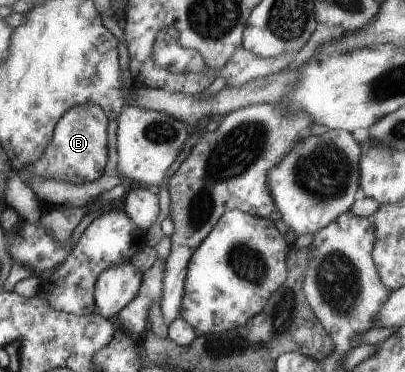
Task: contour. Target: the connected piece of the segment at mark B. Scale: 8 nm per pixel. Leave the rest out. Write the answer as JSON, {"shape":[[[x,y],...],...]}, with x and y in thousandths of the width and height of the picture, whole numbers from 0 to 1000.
{"shape":[[[193,280],[151,315],[109,417],[77,446],[54,452],[44,470],[79,508],[74,481],[84,470],[109,481],[198,492],[227,492],[252,476],[262,417],[267,417],[267,315],[249,285],[237,280]]]}

